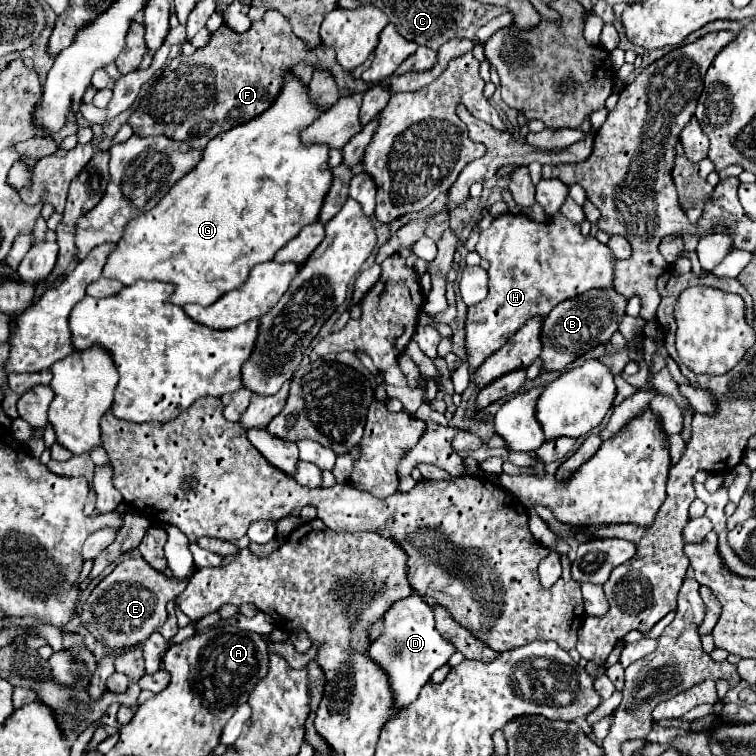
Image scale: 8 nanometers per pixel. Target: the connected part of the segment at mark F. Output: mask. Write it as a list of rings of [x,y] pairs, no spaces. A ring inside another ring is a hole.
[[[269,10],[243,34],[223,24],[211,34],[211,40],[205,48],[195,50],[191,56],[181,54],[173,58],[163,68],[161,76],[151,84],[149,92],[139,100],[139,106],[129,116],[127,124],[137,136],[163,134],[173,140],[189,142],[195,148],[205,148],[217,134],[263,114],[277,98],[285,82],[285,74],[291,72],[299,62],[313,68],[325,68],[337,82],[339,96],[353,96],[377,84],[363,82],[361,78],[353,78],[345,70],[339,70],[331,50],[323,50],[321,46],[307,50],[307,46],[303,46],[303,42],[291,34],[289,22],[283,20],[279,12]]]

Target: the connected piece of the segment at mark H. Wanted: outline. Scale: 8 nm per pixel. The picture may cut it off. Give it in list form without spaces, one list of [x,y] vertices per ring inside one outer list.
[[[561,212],[549,216],[545,222],[535,222],[523,214],[501,214],[487,230],[479,234],[475,252],[489,260],[489,292],[487,298],[475,306],[467,308],[465,322],[465,354],[467,366],[479,368],[495,350],[499,350],[527,320],[535,316],[547,316],[559,302],[583,294],[593,288],[613,286],[613,264],[611,252],[593,236],[583,236],[579,224],[567,220]]]

